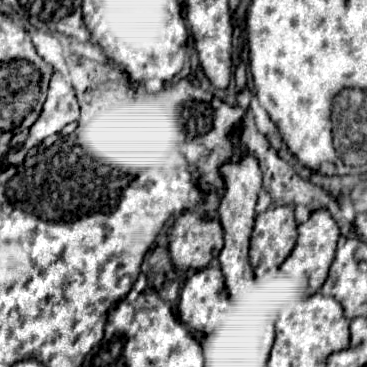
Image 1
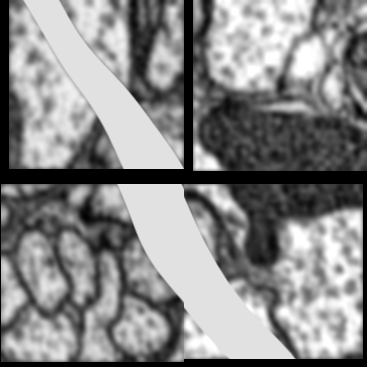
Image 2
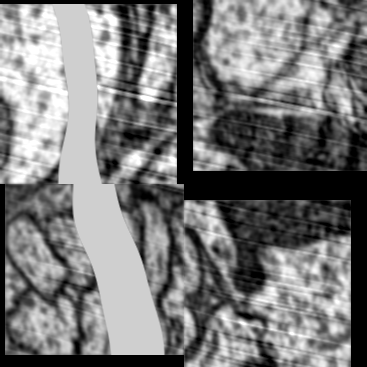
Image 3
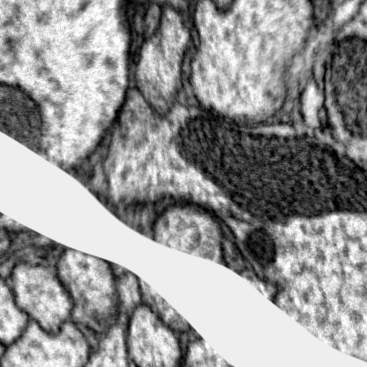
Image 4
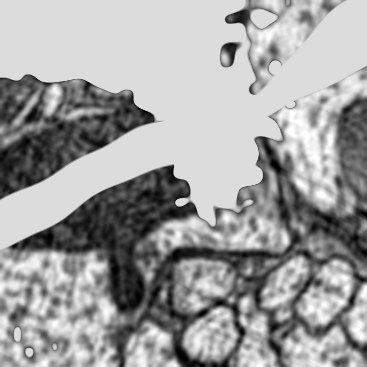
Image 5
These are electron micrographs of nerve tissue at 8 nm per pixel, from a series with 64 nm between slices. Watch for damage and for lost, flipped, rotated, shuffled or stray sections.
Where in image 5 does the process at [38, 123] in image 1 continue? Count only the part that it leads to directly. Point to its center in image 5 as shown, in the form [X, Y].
[52, 97]

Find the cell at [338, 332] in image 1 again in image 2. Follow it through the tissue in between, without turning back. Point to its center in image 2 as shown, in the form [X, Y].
[45, 347]

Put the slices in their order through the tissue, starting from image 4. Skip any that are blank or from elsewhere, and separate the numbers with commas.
4, 5, 2, 3, 1

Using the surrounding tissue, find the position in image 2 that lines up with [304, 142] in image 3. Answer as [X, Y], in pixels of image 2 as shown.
[294, 138]

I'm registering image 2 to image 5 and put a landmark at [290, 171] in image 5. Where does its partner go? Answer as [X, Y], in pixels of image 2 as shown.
[69, 159]

